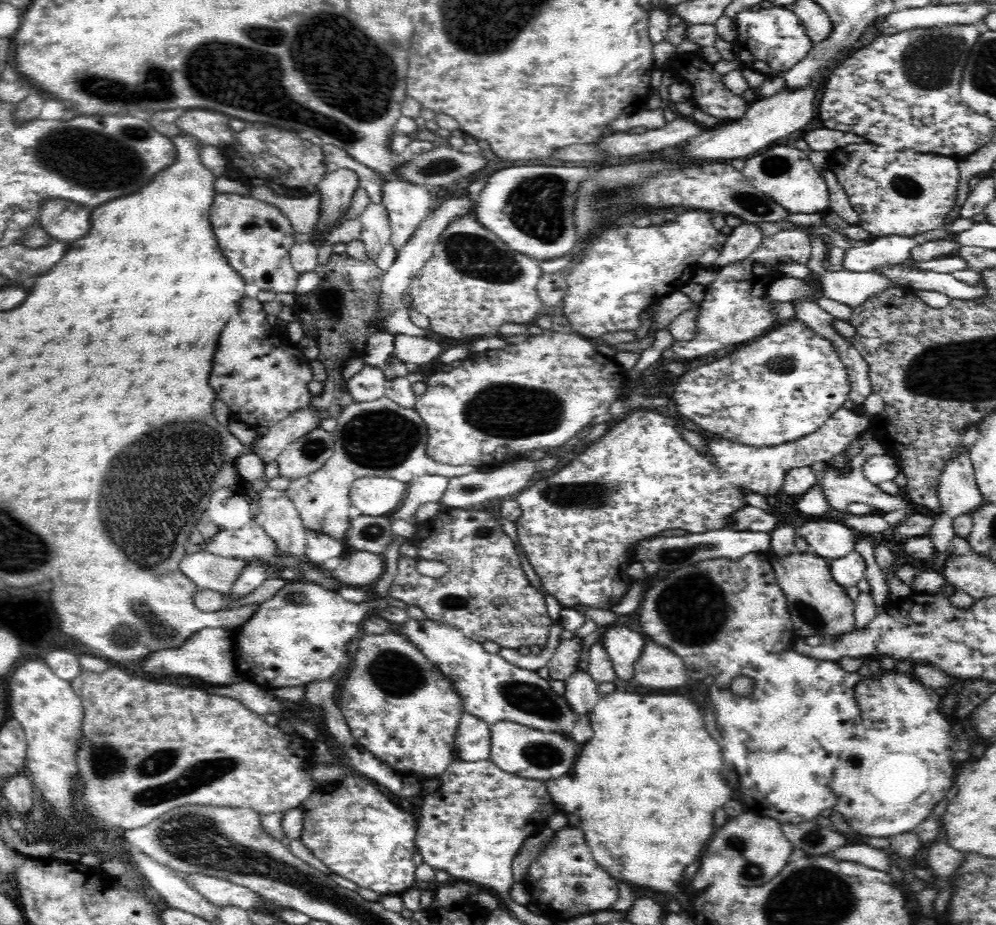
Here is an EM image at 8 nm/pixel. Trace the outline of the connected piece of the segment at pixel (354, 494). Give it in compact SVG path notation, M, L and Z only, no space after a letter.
M365 476L352 483L349 497L364 515L390 515L405 501L408 487L394 478Z

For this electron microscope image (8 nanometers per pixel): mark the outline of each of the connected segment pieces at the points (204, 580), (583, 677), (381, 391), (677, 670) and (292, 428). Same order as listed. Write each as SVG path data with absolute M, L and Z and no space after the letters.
M201 550L186 554L180 561L179 570L200 588L228 595L232 592L234 579L246 563L242 558L228 558Z
M584 666L565 680L565 698L573 712L578 715L592 713L600 700L598 685L586 672Z
M365 364L356 376L348 380L347 391L355 401L373 401L385 396L386 381L382 367L371 367Z
M647 639L637 662L634 662L634 684L648 688L674 690L684 686L686 668L679 654Z
M306 406L271 426L266 436L255 440L250 452L263 458L265 464L276 461L280 453L298 438L318 428L318 410Z

